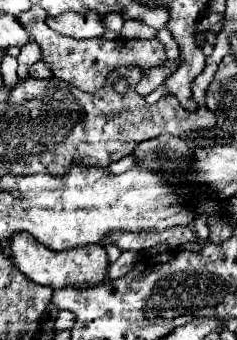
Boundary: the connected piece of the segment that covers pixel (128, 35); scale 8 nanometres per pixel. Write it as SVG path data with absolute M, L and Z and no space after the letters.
M129 19L123 25L123 37L125 39L155 39L157 31L153 27L149 27L149 25L145 25L143 21Z

